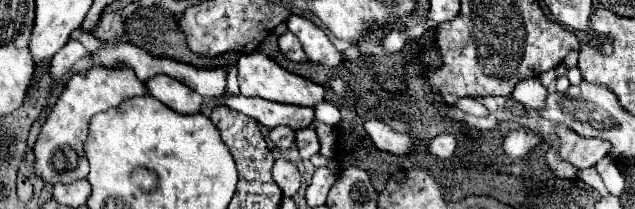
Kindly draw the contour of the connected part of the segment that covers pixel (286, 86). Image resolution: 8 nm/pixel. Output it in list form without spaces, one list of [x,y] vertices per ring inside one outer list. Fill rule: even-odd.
[[[263,52],[241,54],[239,60],[237,60],[237,68],[239,68],[239,86],[241,86],[243,96],[257,96],[257,98],[265,98],[265,100],[271,100],[271,102],[293,104],[293,106],[309,106],[309,108],[323,102],[323,94],[325,94],[323,86],[313,84],[311,80],[305,80],[297,74],[287,72],[285,68],[281,68],[277,62],[273,62]]]

